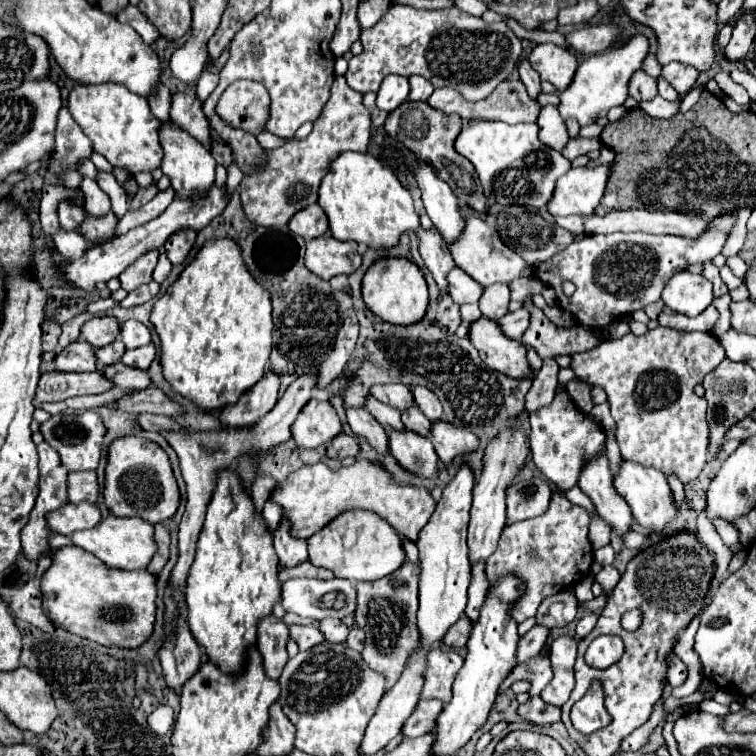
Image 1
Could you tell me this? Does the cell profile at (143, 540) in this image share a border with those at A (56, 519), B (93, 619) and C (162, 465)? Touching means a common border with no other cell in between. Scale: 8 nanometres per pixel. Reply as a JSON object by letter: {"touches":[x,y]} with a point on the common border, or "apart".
{"A":{"touches":[87,528]},"B":{"touches":[105,563]},"C":{"touches":[132,516]}}

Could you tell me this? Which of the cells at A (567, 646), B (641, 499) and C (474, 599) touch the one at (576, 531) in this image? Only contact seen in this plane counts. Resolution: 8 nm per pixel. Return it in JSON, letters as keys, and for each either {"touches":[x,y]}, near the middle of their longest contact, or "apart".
{"A":"apart","B":"apart","C":{"touches":[486,573]}}

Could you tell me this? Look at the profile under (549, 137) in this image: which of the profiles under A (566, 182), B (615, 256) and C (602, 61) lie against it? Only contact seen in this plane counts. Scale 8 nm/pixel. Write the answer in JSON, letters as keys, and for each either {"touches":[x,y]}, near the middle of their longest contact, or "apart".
{"A":"apart","B":"apart","C":{"touches":[559,113]}}

